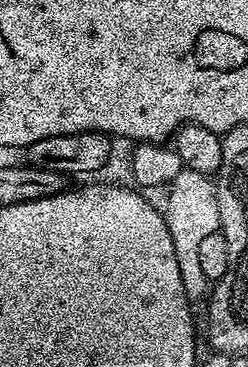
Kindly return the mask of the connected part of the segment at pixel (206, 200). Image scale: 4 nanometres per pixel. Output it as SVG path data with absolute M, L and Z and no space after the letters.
M181 168L180 173L174 175L174 179L168 182L166 192L168 192L168 202L162 205L164 221L170 231L171 242L174 243L183 290L186 291L189 302L196 303L196 300L205 298L210 287L199 262L199 244L207 236L219 230L220 212L216 187L211 176L193 169Z

